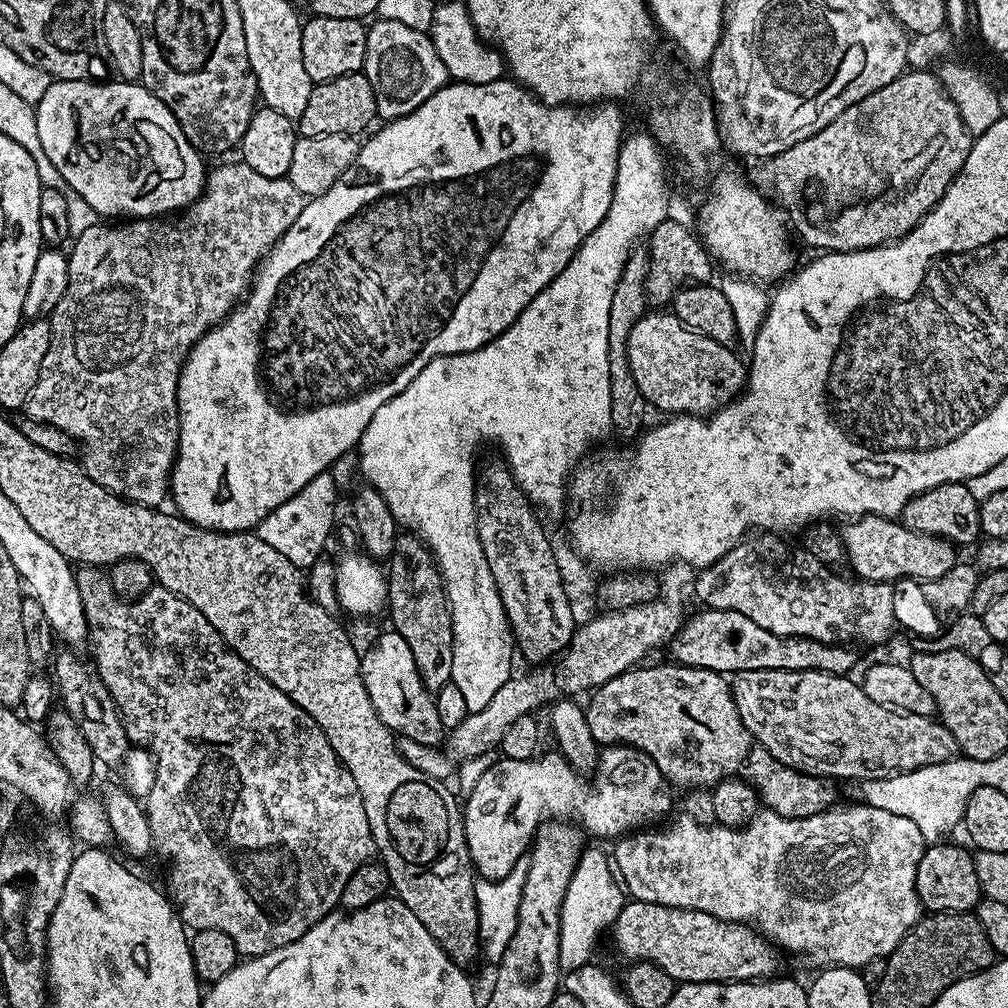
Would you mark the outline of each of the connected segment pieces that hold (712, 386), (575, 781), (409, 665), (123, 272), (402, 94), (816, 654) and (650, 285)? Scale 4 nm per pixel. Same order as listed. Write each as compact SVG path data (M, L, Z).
M652 310L641 316L638 322L634 322L634 330L630 330L630 338L626 346L634 382L638 382L638 390L642 390L645 401L651 407L653 404L654 407L668 412L664 414L703 417L725 408L730 401L737 399L746 387L748 369L745 361L740 361L732 351L729 345L719 344L700 332L690 330L668 310Z
M613 744L605 747L603 751L599 753L598 763L594 769L594 775L596 775L596 781L593 782L592 788L584 781L581 773L577 772L575 768L569 764L567 758L561 756L559 751L551 750L543 756L543 754L537 754L532 757L531 760L510 760L507 758L497 759L489 768L486 770L486 774L482 774L482 778L478 778L478 782L474 785L467 793L468 801L463 801L462 804L462 815L464 817L464 837L466 838L466 846L468 847L468 858L475 870L475 873L486 880L501 880L506 878L506 874L510 874L510 870L514 868L516 863L519 863L525 854L529 851L530 845L536 835L537 828L549 818L559 817L561 814L568 814L564 812L572 812L576 808L575 819L578 821L579 827L583 829L589 837L592 836L612 836L611 838L619 838L625 834L631 833L633 830L643 829L645 826L651 825L659 816L667 817L668 811L672 808L672 796L673 793L670 791L670 785L665 780L662 770L658 770L658 766L655 762L648 757L644 752L640 752L636 748L629 748L627 744Z
M394 630L387 631L361 655L360 673L366 694L370 694L378 718L382 718L384 725L397 737L409 736L414 742L439 745L445 739L446 730L442 722L438 722L433 693L422 682L406 640Z
M243 162L237 164L220 164L216 169L207 173L204 190L200 193L200 197L196 199L193 204L189 204L187 208L183 209L179 214L173 215L171 218L132 218L127 222L116 222L111 228L111 223L98 222L94 226L90 226L90 230L86 230L81 236L75 237L71 241L70 249L67 253L69 264L69 281L66 285L66 292L62 295L62 300L58 302L57 306L50 315L50 323L52 325L52 337L50 338L50 350L46 350L46 358L42 358L42 370L38 374L38 382L34 382L34 390L30 394L26 405L26 412L33 420L41 420L50 426L58 426L58 430L66 430L66 434L70 434L76 439L79 451L84 452L84 460L82 459L82 467L84 473L90 477L94 482L98 482L98 486L102 486L106 490L110 490L115 496L120 496L124 500L133 500L135 504L145 504L147 508L160 508L163 505L163 500L170 492L170 481L172 479L172 463L176 460L176 451L178 450L178 442L180 441L180 411L178 410L178 378L181 370L184 369L184 359L188 356L188 351L200 341L202 337L213 328L214 325L219 324L221 320L228 317L228 313L244 299L253 279L254 273L261 260L268 255L268 251L280 241L282 234L286 234L286 230L290 230L290 226L294 226L294 222L298 218L298 214L302 214L306 197L302 195L287 178L279 176L278 178L266 178L266 174L258 174L258 170L250 170L250 166Z
M376 18L371 23L367 25L366 58L362 71L370 86L374 86L377 117L384 122L397 120L418 110L426 98L449 83L450 77L428 32L410 30L410 26L402 26L402 22L393 20Z
M704 608L697 616L689 615L670 641L671 659L691 668L705 668L721 674L746 670L818 670L835 676L848 676L856 664L855 647L844 642L812 640L809 636L779 636L762 630L758 622L734 610Z
M661 219L660 225L646 237L646 251L648 269L644 282L644 298L649 305L671 305L681 288L690 284L707 284L713 279L714 261L709 256L708 249L693 229L680 226L677 222Z

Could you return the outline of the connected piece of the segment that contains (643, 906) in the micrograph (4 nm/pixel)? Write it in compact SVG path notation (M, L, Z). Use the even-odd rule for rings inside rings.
M629 899L625 903L624 908L618 914L618 918L610 925L610 933L612 932L612 940L616 943L616 948L625 956L625 961L635 962L638 960L649 960L652 964L658 965L662 970L666 970L666 974L670 974L670 978L680 984L718 984L721 982L755 982L771 977L772 972L776 968L776 956L778 952L773 945L769 944L755 927L746 924L737 924L731 920L723 920L722 918L714 918L714 914L706 914L702 910L686 910L685 908L667 908L661 904L654 902L642 902L641 900Z

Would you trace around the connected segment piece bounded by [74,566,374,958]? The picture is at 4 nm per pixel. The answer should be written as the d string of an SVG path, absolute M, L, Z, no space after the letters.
M80 566L75 569L78 594L82 594L82 608L88 619L87 643L92 644L92 656L96 659L94 671L106 690L113 696L121 722L124 723L129 745L148 749L156 760L154 790L146 797L146 811L150 822L150 834L155 851L168 859L167 895L172 901L185 929L222 930L234 938L234 946L241 957L251 958L281 948L289 940L302 938L310 926L314 926L325 914L331 913L340 903L340 896L350 876L374 856L372 831L366 818L366 806L358 790L358 782L346 770L344 763L334 754L326 734L289 696L282 694L258 670L254 670L228 643L202 618L200 611L190 602L170 590L153 586L135 598L122 598L114 590L107 571L100 566Z

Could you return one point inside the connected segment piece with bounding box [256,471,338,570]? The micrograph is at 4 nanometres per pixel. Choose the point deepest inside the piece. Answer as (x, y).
(299, 529)

